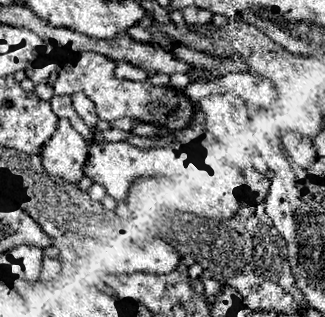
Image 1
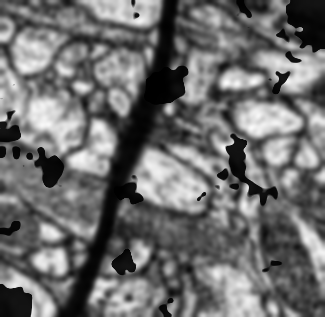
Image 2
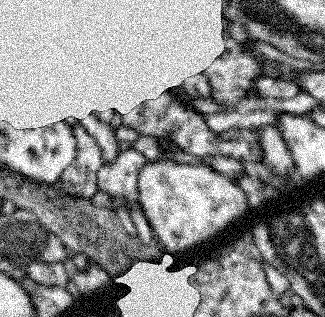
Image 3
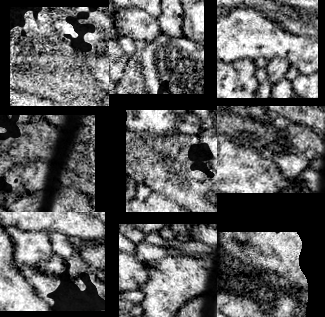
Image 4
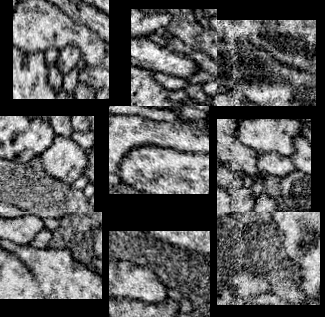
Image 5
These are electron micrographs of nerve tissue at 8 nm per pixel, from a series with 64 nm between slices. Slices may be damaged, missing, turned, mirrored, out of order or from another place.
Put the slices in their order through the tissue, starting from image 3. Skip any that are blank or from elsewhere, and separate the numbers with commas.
3, 2, 1, 5, 4

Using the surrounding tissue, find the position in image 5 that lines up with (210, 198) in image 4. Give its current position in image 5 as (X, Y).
(63, 201)

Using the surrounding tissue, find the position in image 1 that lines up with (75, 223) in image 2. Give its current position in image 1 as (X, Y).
(54, 229)

